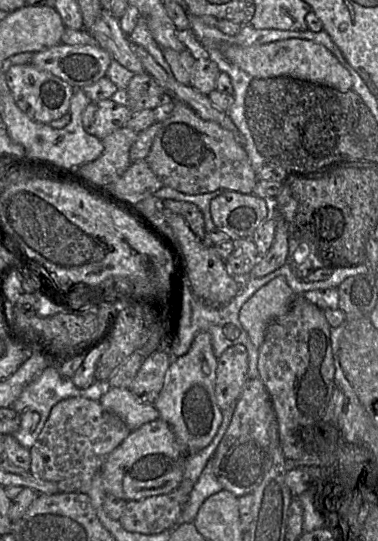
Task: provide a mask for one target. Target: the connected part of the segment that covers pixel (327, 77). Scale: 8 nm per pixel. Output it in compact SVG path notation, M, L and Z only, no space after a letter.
M283 39L267 44L239 46L221 44L220 52L253 78L290 77L317 83L339 91L352 88L352 77L336 57L323 45L309 40Z

